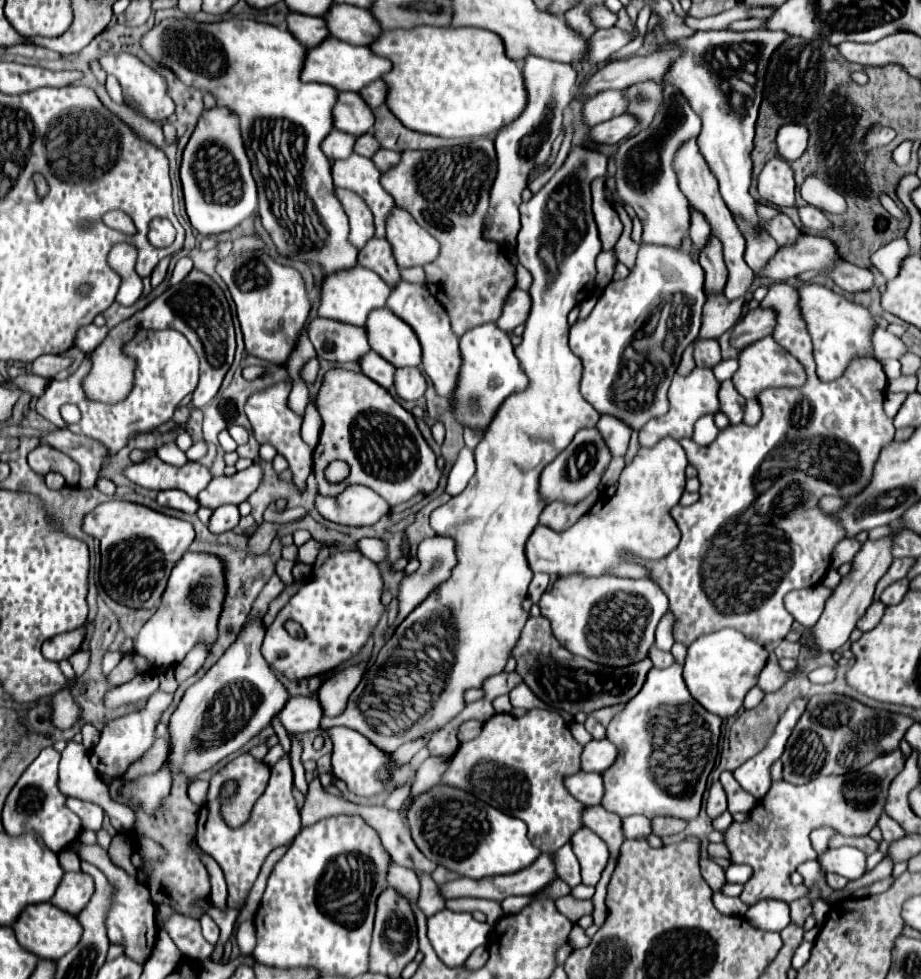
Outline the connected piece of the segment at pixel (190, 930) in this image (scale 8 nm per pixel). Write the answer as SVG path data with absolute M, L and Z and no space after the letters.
M171 914L163 920L161 930L165 930L175 946L181 950L181 954L195 958L195 960L207 960L213 952L213 946L203 940L201 936L201 926L197 920L181 916L181 914Z

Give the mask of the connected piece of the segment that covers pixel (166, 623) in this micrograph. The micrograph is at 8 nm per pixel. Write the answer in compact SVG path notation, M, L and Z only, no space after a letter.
M187 552L169 576L161 606L141 628L135 640L135 652L149 660L151 670L157 670L165 664L179 664L197 642L211 646L217 636L217 616L221 614L223 598L225 576L223 564L219 564L217 556Z

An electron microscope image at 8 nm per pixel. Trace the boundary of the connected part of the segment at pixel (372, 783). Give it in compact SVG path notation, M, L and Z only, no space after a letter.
M329 728L327 736L333 742L333 760L331 760L333 776L343 780L351 792L355 792L357 796L371 796L389 786L375 778L375 772L383 764L389 762L389 756L385 752L381 752L377 746L373 746L369 740L365 740L365 736L361 736L359 732L353 732L351 728Z

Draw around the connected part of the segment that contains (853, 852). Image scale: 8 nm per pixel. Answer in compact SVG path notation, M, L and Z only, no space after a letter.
M841 846L835 850L825 850L819 858L819 864L823 866L825 872L833 872L839 876L845 876L849 880L857 880L865 872L865 852L851 848L851 846Z

